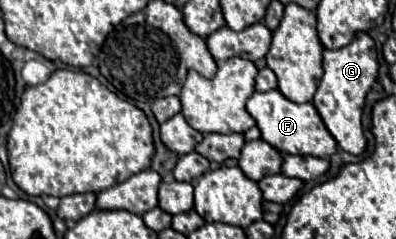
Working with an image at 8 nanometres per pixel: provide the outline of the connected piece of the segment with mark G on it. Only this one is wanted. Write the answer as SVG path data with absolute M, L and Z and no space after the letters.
M358 33L356 39L336 51L324 51L324 77L314 95L314 107L318 109L328 131L346 153L360 155L366 147L366 137L362 129L362 107L370 87L378 77L378 55L374 41L368 33Z

